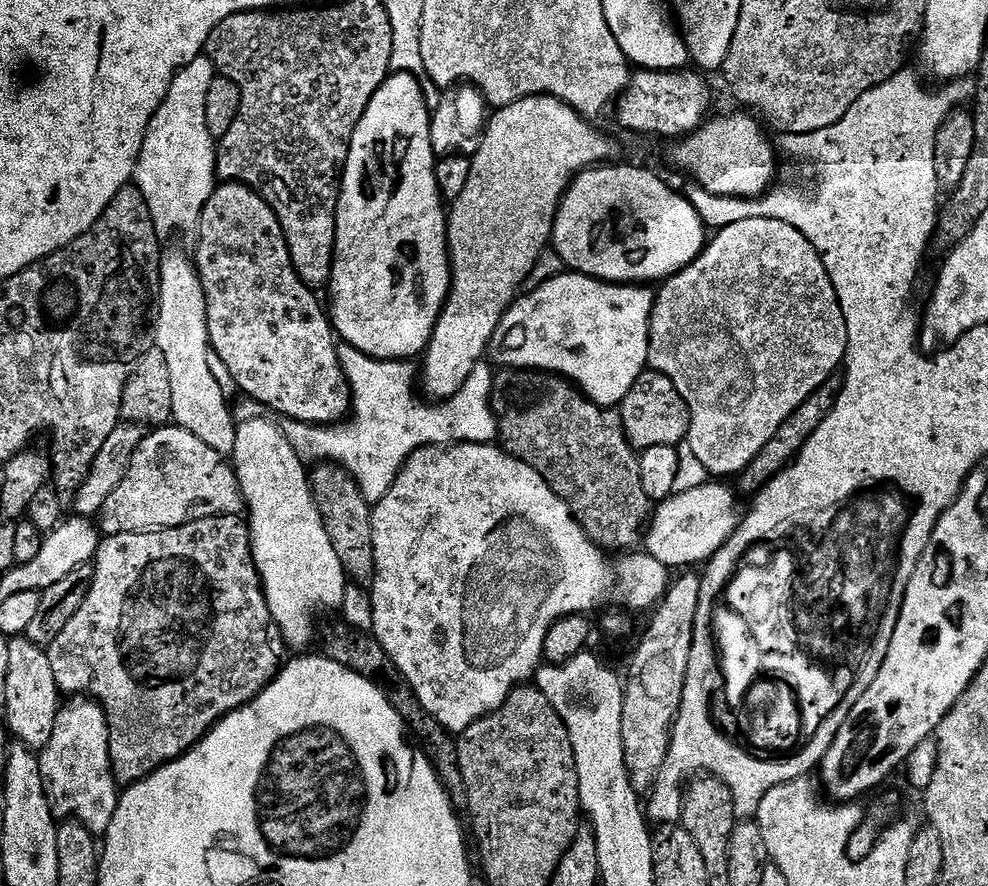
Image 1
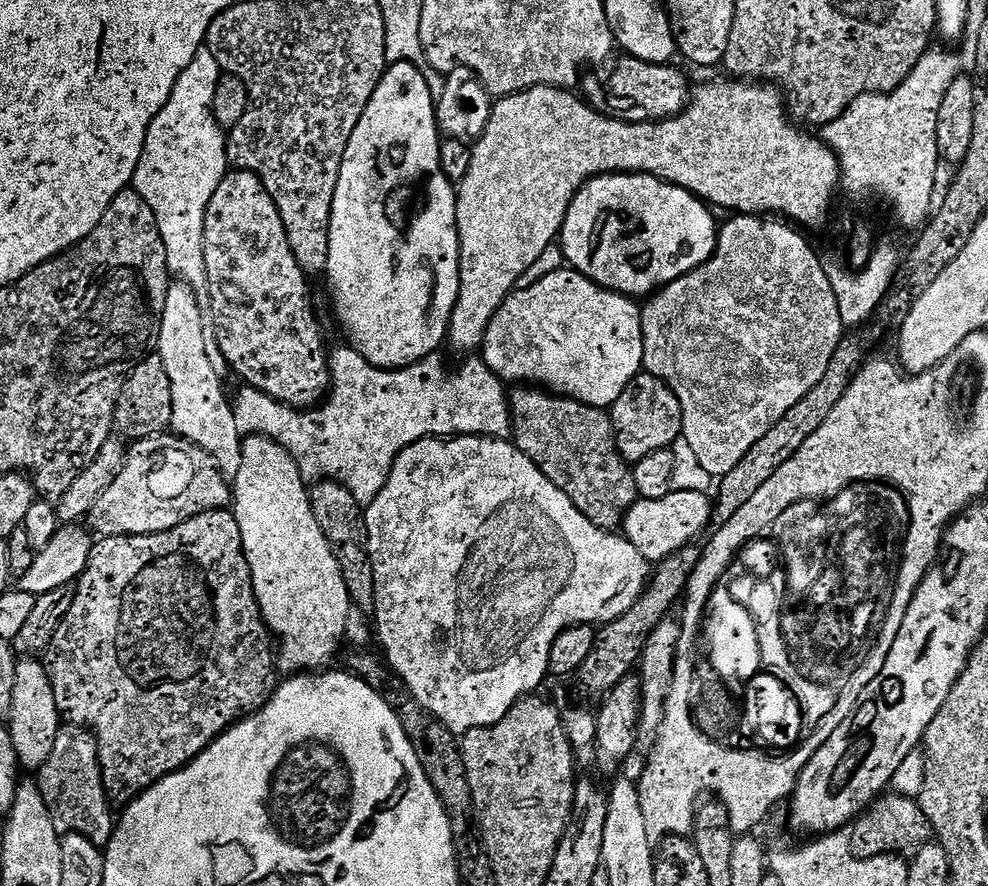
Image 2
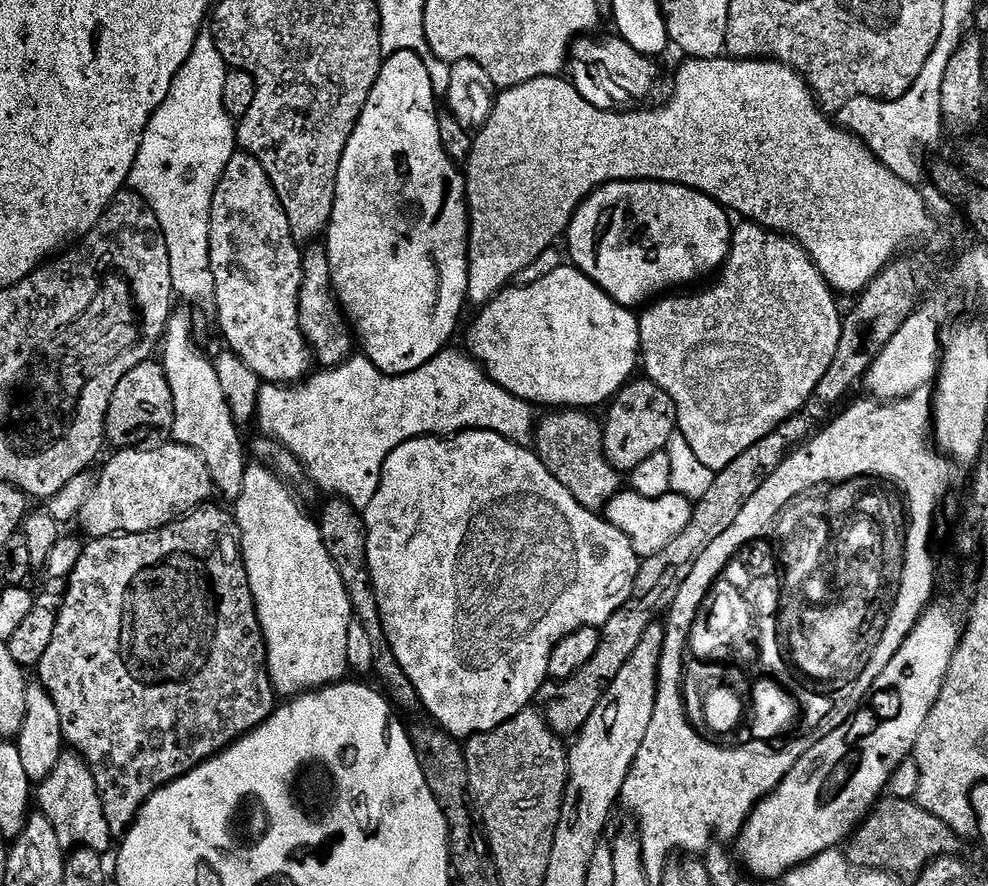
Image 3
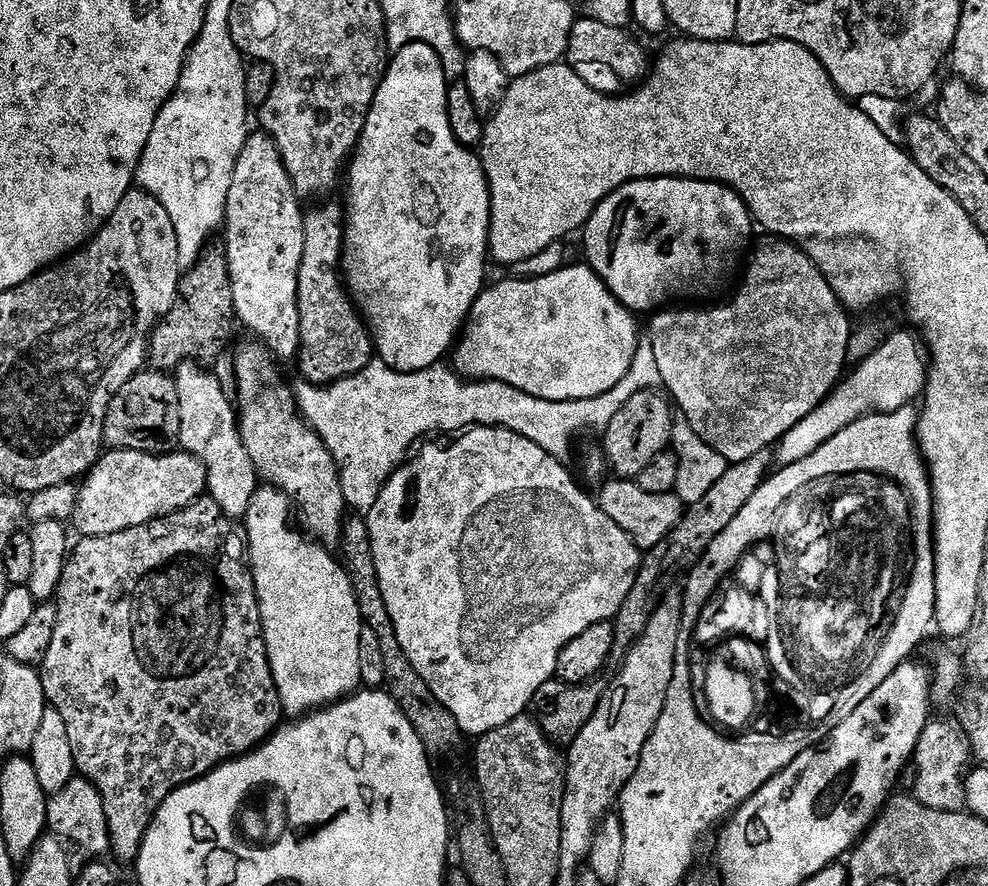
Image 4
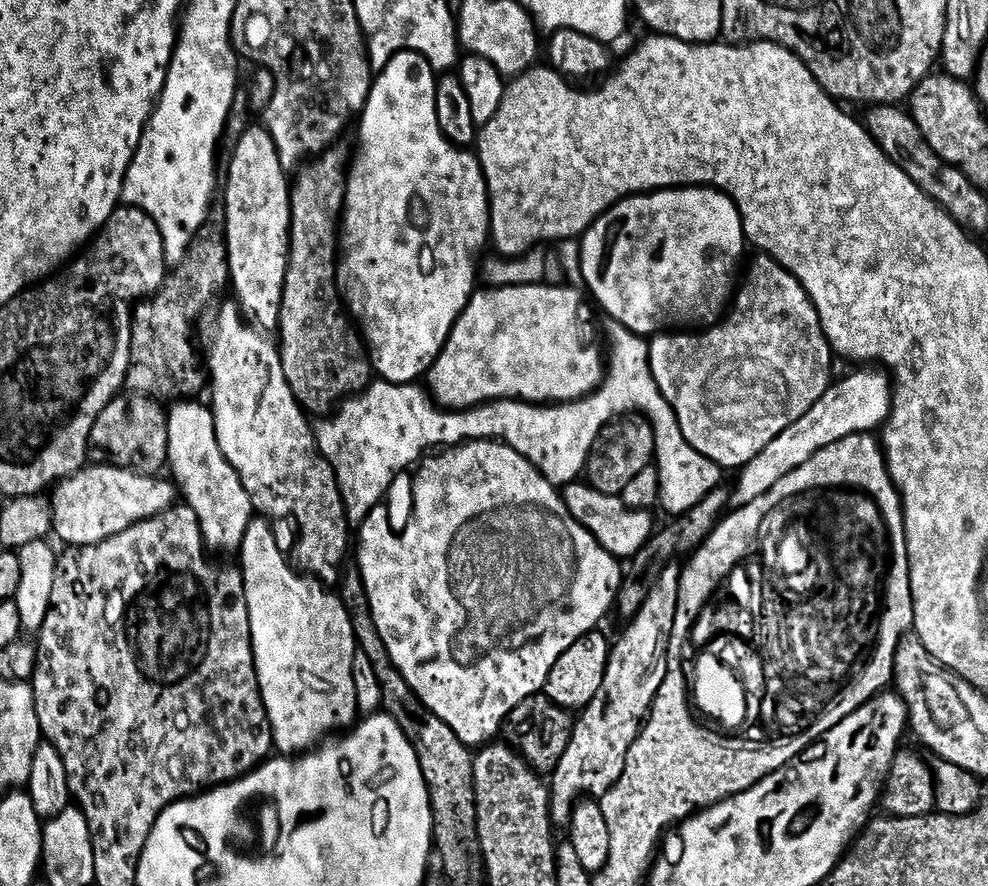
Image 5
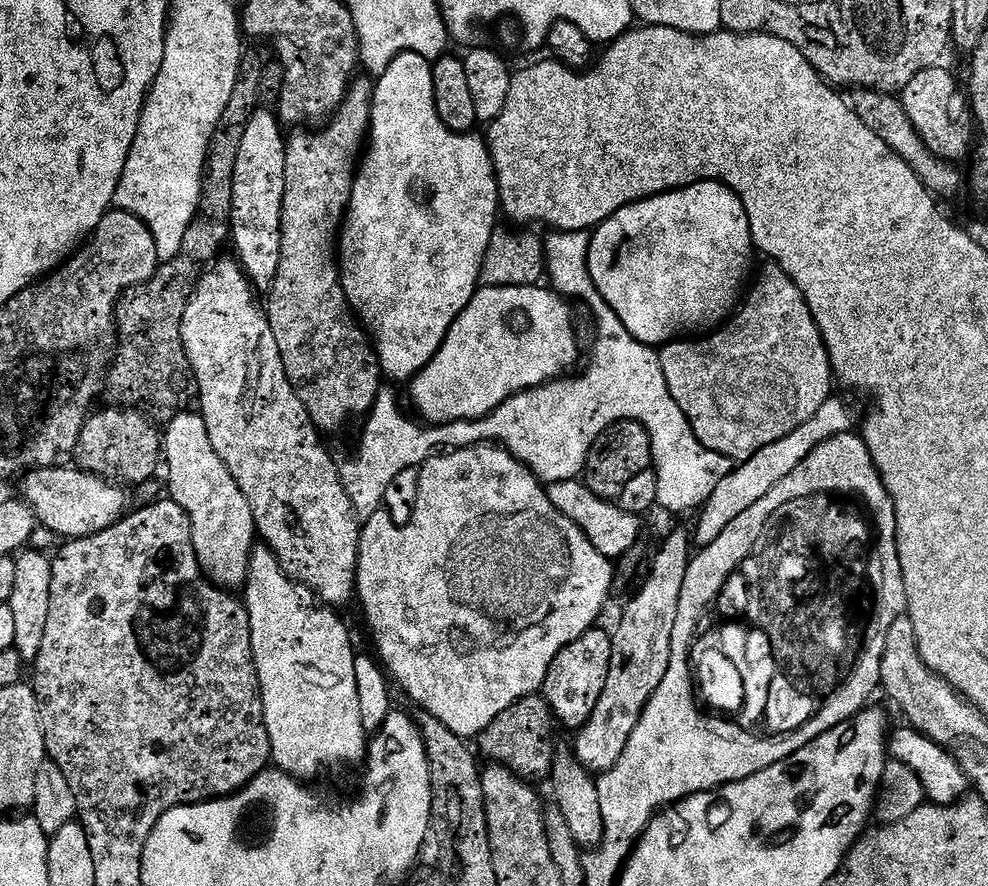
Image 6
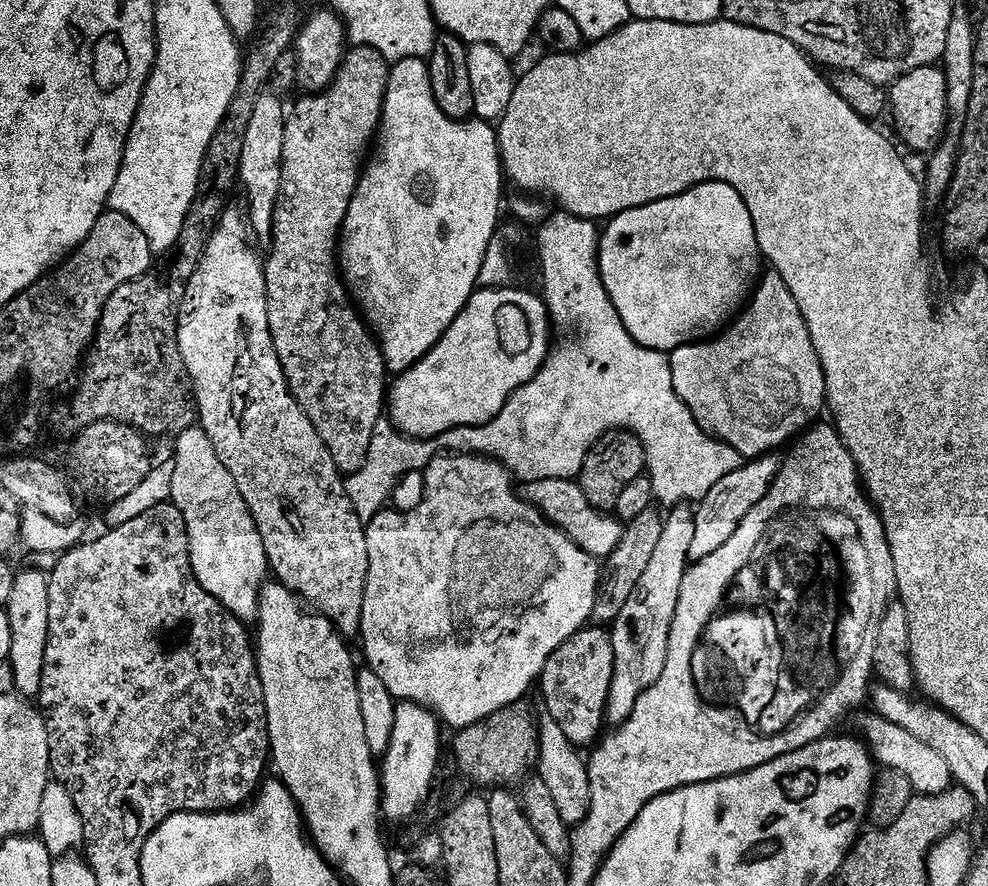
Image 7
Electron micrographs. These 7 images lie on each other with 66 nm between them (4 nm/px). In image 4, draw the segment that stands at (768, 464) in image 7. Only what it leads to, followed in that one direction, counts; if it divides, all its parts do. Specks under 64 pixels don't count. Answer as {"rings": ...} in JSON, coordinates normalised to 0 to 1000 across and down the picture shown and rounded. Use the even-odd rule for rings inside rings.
{"rings":[[[917,375],[904,376],[889,395],[885,395],[885,400],[881,400],[881,404],[869,407],[863,414],[866,416],[862,421],[859,419],[838,444],[838,448],[784,502],[784,523],[793,526],[812,521],[812,517],[824,512],[828,503],[840,499],[848,485],[856,485],[856,481],[868,476],[873,470],[898,467],[920,459],[924,455],[922,451],[932,446],[937,428],[937,406],[930,402],[928,380],[924,379]]]}

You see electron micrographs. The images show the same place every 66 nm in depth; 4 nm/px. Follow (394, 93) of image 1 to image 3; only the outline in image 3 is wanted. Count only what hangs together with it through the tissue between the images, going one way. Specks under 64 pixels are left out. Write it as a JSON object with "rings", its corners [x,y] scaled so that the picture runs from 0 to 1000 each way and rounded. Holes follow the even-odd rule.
{"rings":[[[403,56],[392,64],[385,77],[385,86],[379,93],[379,102],[374,102],[374,111],[370,111],[370,120],[350,160],[350,169],[346,174],[346,183],[340,202],[340,222],[338,237],[332,252],[330,279],[336,326],[344,340],[344,345],[351,357],[359,383],[366,392],[367,401],[384,420],[391,424],[410,424],[427,413],[431,413],[443,398],[454,392],[453,383],[462,375],[466,366],[466,356],[474,343],[474,210],[472,199],[464,191],[463,182],[451,174],[445,155],[445,137],[441,122],[441,99],[437,96],[437,81],[433,78],[434,69],[415,56]]]}

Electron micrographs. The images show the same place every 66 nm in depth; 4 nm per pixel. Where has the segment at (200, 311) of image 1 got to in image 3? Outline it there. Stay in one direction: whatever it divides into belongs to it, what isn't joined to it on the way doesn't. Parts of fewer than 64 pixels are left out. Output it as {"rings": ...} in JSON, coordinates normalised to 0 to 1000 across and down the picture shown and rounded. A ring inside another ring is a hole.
{"rings":[[[182,348],[177,349],[169,363],[164,385],[166,400],[162,406],[176,447],[177,472],[172,492],[177,500],[197,506],[206,516],[218,552],[229,560],[231,565],[237,567],[247,552],[251,517],[247,515],[244,486],[236,476],[233,460],[227,450],[219,414],[213,404],[211,406],[200,397],[194,379],[195,372],[193,354]]]}

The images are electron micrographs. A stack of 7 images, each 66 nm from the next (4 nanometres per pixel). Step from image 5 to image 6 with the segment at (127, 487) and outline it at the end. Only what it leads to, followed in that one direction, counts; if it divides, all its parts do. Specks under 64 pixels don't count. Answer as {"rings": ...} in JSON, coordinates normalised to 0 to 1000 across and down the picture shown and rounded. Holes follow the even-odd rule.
{"rings":[[[62,526],[60,528],[35,528],[33,533],[25,533],[22,538],[24,545],[23,563],[36,577],[37,588],[45,591],[53,600],[65,605],[69,609],[82,609],[85,605],[94,605],[110,596],[112,591],[121,590],[131,572],[126,561],[127,552],[120,545],[114,544],[104,537],[97,537],[77,526]]]}

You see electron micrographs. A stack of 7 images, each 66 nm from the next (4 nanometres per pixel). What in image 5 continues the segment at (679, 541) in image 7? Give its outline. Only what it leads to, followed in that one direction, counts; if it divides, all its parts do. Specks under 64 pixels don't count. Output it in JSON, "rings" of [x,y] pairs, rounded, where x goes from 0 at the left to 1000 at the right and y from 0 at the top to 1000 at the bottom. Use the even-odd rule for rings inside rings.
{"rings":[[[677,639],[670,643],[670,648],[658,660],[643,695],[635,701],[628,723],[618,728],[613,752],[613,765],[609,765],[609,774],[605,783],[586,805],[585,812],[579,819],[577,842],[573,842],[573,851],[569,851],[569,860],[565,860],[562,871],[557,877],[557,894],[564,904],[577,903],[594,896],[599,901],[606,901],[630,878],[630,869],[634,869],[634,856],[638,851],[638,842],[648,831],[660,795],[664,790],[666,779],[670,779],[670,770],[674,770],[676,755],[676,730],[682,711],[682,698],[686,693],[686,670],[688,669],[689,642]]]}

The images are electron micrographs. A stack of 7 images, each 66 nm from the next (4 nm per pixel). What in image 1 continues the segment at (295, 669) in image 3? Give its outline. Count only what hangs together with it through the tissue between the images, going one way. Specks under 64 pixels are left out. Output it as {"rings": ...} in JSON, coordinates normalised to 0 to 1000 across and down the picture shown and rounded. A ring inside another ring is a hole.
{"rings":[[[251,472],[240,477],[233,523],[239,530],[243,555],[247,559],[251,603],[255,606],[255,629],[263,649],[263,659],[267,663],[276,705],[281,713],[283,709],[294,730],[312,734],[320,718],[320,694],[331,686],[343,687],[354,656],[346,634],[342,634],[342,625],[334,613],[334,603],[330,603],[330,594],[326,594],[326,580],[322,580],[322,571],[318,567],[312,543],[314,533],[309,520],[304,518],[298,503],[294,503],[282,477],[274,479],[267,473]]]}

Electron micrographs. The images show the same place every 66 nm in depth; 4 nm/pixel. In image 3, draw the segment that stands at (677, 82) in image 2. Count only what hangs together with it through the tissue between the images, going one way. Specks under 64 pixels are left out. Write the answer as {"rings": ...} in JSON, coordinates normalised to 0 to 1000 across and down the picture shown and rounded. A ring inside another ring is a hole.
{"rings":[[[599,38],[586,42],[577,55],[577,89],[579,97],[605,124],[624,125],[626,120],[644,120],[664,99],[668,90],[667,71],[661,64],[652,63],[638,47],[629,45],[627,40],[618,38],[612,45],[602,45]]]}

